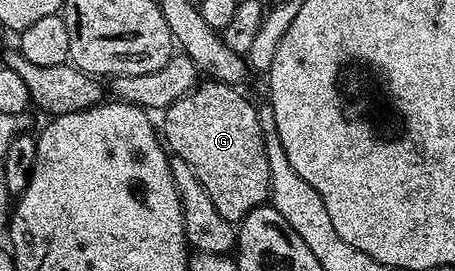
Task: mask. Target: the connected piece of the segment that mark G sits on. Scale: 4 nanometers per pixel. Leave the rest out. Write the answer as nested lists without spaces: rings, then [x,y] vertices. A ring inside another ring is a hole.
[[[214,80],[204,81],[202,84],[196,85],[190,94],[185,94],[178,98],[177,101],[170,106],[169,109],[162,111],[163,130],[161,126],[161,138],[165,143],[166,149],[172,155],[181,160],[185,160],[185,164],[189,164],[189,168],[193,168],[193,176],[197,176],[197,180],[201,184],[201,188],[205,188],[205,192],[209,192],[209,200],[213,200],[213,208],[217,208],[217,212],[221,212],[221,216],[225,220],[229,220],[232,224],[242,222],[244,216],[253,208],[264,205],[268,201],[271,192],[271,177],[269,176],[269,160],[265,152],[265,140],[261,136],[261,124],[259,123],[259,112],[256,103],[251,103],[243,94],[238,94],[234,85],[226,82],[217,82]]]

